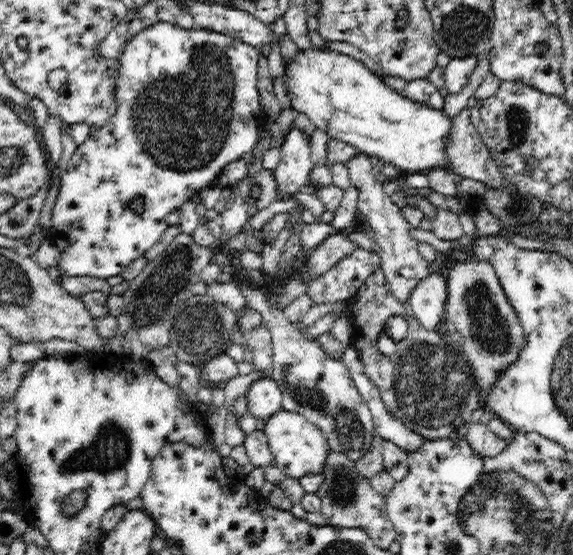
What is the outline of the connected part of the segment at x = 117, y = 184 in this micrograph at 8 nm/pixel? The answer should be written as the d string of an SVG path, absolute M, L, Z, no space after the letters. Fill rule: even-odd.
M156 23L136 34L132 40L126 42L124 55L119 59L119 82L117 83L117 110L106 127L94 129L84 144L77 146L71 156L68 166L60 176L58 196L52 208L50 235L48 243L56 246L60 251L58 270L64 276L92 276L92 278L108 278L119 275L128 264L142 260L144 252L166 232L169 227L164 218L179 209L204 188L211 188L218 182L218 176L230 162L242 158L244 154L252 152L258 146L263 136L267 118L260 108L261 99L258 89L258 63L261 50L250 44L234 39L224 33L191 26L180 28L172 23ZM134 200L144 200L146 209L142 214L132 212Z

